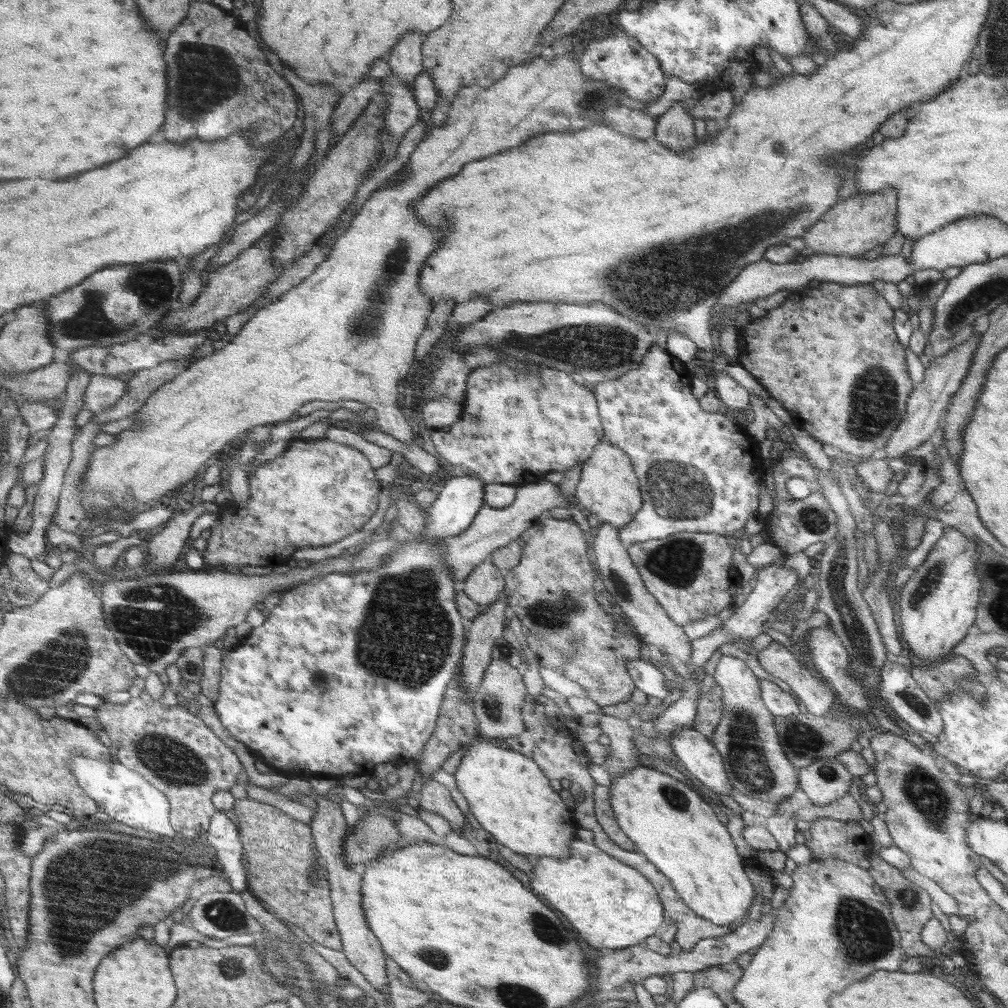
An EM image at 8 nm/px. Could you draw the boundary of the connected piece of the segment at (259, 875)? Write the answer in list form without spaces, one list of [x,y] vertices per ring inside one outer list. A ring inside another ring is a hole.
[[[250,798],[245,799],[238,799],[236,800],[234,806],[234,812],[236,816],[238,816],[238,822],[240,823],[241,828],[241,837],[242,837],[242,846],[244,851],[248,856],[248,868],[247,868],[247,882],[249,892],[254,894],[256,900],[260,900],[262,904],[268,904],[271,908],[270,914],[275,916],[276,918],[280,918],[290,922],[290,924],[295,924],[298,928],[302,928],[304,932],[316,943],[330,949],[334,949],[336,951],[342,951],[344,944],[341,942],[341,935],[339,934],[339,930],[337,929],[336,925],[336,916],[333,915],[333,906],[332,906],[332,892],[328,890],[328,880],[319,881],[315,879],[315,870],[314,868],[314,875],[310,875],[310,878],[314,878],[314,882],[308,878],[308,876],[304,876],[304,878],[294,878],[294,874],[304,874],[304,872],[308,872],[308,866],[315,862],[318,857],[316,857],[317,851],[315,848],[312,848],[312,834],[310,834],[310,826],[306,826],[304,822],[300,822],[298,819],[292,818],[289,814],[286,814],[285,811],[281,811],[276,806],[270,806],[268,803],[263,803],[258,800],[252,800]]]

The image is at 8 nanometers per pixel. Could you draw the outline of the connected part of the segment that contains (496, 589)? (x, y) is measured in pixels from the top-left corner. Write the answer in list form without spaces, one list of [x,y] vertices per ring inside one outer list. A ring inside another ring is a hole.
[[[486,557],[462,582],[471,601],[487,606],[500,598],[505,587],[503,572]]]

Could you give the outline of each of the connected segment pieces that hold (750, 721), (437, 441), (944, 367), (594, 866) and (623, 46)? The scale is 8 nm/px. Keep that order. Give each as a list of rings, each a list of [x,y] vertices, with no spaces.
[[[722,655],[714,670],[714,680],[722,687],[724,712],[711,739],[717,749],[722,750],[722,758],[726,758],[726,770],[730,770],[729,781],[734,782],[733,788],[764,802],[784,801],[796,791],[800,776],[782,748],[776,717],[762,701],[753,670],[740,658]]]
[[[494,363],[482,366],[470,374],[467,383],[466,402],[464,402],[464,410],[460,420],[456,420],[450,426],[450,432],[442,431],[441,428],[434,428],[431,432],[430,439],[436,448],[439,456],[446,460],[448,464],[454,468],[460,468],[463,474],[468,476],[476,476],[483,480],[484,484],[510,484],[515,487],[535,483],[545,479],[550,472],[566,473],[578,463],[589,461],[594,452],[594,447],[598,445],[602,438],[605,437],[604,424],[601,423],[600,408],[597,406],[597,398],[593,394],[591,387],[578,385],[574,379],[566,371],[559,371],[556,368],[542,367],[541,373],[533,373],[532,371],[519,371],[509,367],[505,363]]]
[[[975,327],[969,329],[968,338],[956,343],[941,357],[935,357],[931,360],[930,366],[925,370],[924,378],[918,385],[918,389],[909,395],[909,412],[898,426],[896,432],[892,435],[889,442],[886,443],[886,460],[902,458],[910,450],[914,450],[934,434],[940,422],[940,414],[948,408],[948,396],[952,396],[960,388],[960,380],[964,380],[969,374],[970,360],[975,356],[976,346],[979,346],[982,333]]]
[[[578,839],[570,845],[571,853],[563,859],[541,856],[535,859],[533,870],[529,873],[530,889],[540,897],[546,898],[554,910],[570,920],[570,924],[582,934],[582,938],[598,948],[597,952],[625,949],[626,947],[642,944],[644,938],[652,937],[656,928],[664,922],[664,908],[660,895],[656,894],[654,886],[642,872],[612,858],[604,850],[600,850],[594,843]]]
[[[612,27],[604,38],[593,40],[586,46],[584,56],[580,58],[581,73],[590,80],[601,80],[614,88],[619,88],[621,94],[630,100],[642,102],[656,101],[664,92],[667,77],[659,60],[650,51],[645,50],[637,38],[626,31]]]

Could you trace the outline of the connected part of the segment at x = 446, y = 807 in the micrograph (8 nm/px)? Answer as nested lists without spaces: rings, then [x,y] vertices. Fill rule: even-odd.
[[[434,779],[426,780],[421,788],[421,793],[419,808],[439,814],[451,824],[452,830],[459,830],[465,824],[465,816],[452,801],[450,791],[445,785]]]

